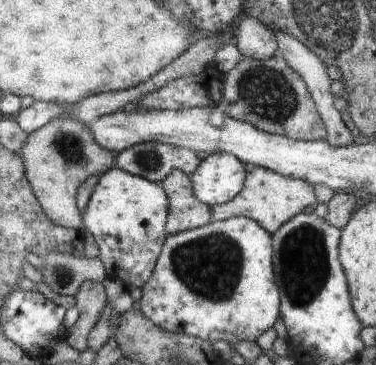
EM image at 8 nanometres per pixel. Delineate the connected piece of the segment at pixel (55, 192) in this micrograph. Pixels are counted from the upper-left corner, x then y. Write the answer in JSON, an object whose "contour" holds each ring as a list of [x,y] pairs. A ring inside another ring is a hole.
{"contour":[[[61,117],[32,133],[22,155],[28,166],[28,177],[33,189],[49,217],[57,225],[82,231],[86,223],[78,204],[80,189],[85,181],[105,175],[117,167],[117,154],[99,145],[96,133],[84,121]]]}

